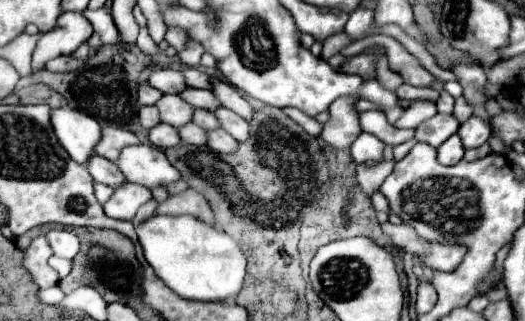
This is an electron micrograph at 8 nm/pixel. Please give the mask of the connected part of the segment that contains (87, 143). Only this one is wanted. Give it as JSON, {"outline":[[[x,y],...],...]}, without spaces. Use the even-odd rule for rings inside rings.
{"outline":[[[58,107],[50,113],[50,123],[62,147],[76,163],[86,163],[98,143],[100,125],[90,117],[70,107]]]}

